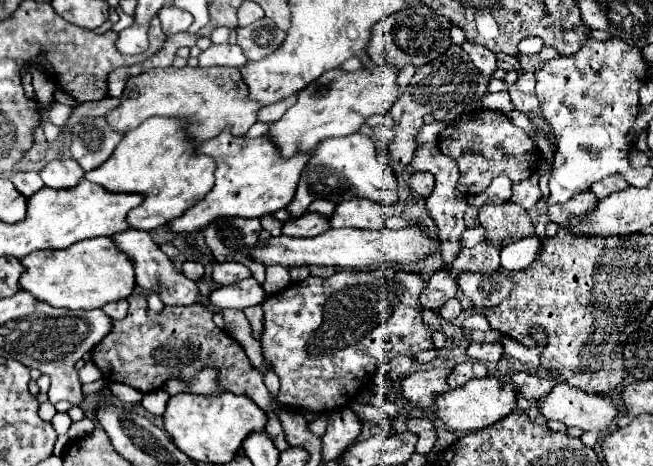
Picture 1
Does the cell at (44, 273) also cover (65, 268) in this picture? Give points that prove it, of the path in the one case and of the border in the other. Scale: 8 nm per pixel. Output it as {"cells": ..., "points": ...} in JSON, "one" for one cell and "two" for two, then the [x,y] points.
{"cells":"one","points":[[54,271]]}

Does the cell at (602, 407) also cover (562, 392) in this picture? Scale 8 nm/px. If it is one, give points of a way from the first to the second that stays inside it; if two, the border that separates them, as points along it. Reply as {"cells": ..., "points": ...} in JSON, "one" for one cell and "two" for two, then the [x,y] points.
{"cells":"one","points":[[582,399]]}

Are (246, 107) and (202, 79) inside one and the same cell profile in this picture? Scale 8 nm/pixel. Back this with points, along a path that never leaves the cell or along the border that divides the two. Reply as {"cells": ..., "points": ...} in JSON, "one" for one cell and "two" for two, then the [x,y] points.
{"cells":"one","points":[[224,99]]}

